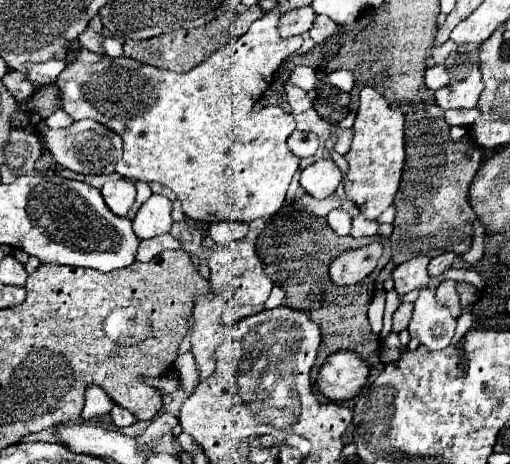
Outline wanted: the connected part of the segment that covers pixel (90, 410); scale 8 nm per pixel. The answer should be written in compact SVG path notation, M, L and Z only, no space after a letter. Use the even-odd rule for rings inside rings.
M90 385L90 389L86 391L86 407L82 411L82 417L94 419L100 415L108 415L112 407L114 403L106 397L106 393L102 393L102 389L98 389L96 385Z

